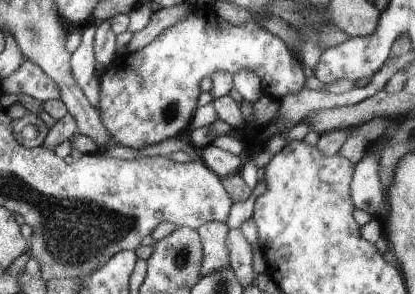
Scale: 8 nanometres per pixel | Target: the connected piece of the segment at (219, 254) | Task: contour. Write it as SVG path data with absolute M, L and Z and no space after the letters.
M208 221L197 228L202 242L202 269L204 277L211 271L218 271L230 264L230 250L227 246L227 235L230 228L222 221Z

